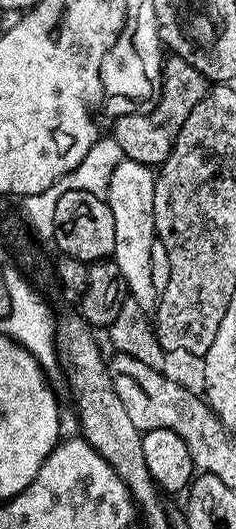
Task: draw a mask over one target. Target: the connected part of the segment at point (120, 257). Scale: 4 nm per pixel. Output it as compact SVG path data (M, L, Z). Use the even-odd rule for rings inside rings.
M123 160L109 178L106 195L110 212L114 212L114 252L111 261L118 264L118 272L122 272L131 298L138 300L138 304L149 312L155 311L158 301L158 291L150 277L150 248L154 248L158 240L154 224L155 183L153 167Z

